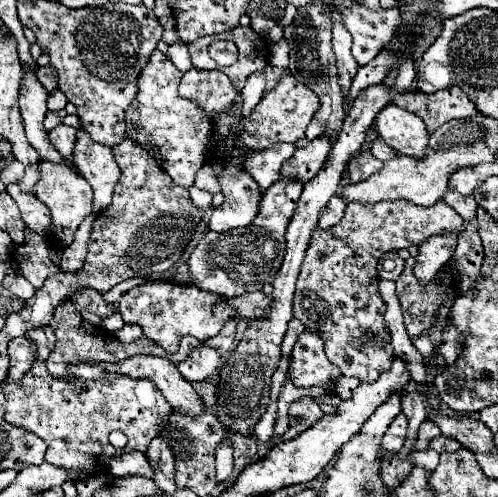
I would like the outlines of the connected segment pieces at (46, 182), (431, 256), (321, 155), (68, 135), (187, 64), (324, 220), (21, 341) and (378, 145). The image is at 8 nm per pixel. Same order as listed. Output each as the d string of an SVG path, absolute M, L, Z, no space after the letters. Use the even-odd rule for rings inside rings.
M41 160L41 184L37 184L35 196L41 198L43 204L47 204L51 210L53 216L51 238L59 240L59 246L67 248L73 242L73 234L77 226L91 214L91 198L93 198L91 186L83 176L69 172L67 168L57 168L57 164L49 164Z
M431 236L419 246L419 256L415 262L415 276L421 286L427 286L437 272L453 258L457 250L457 236Z
M327 134L311 140L305 148L299 148L281 168L283 176L291 176L291 178L299 178L301 182L311 180L317 170L321 168L321 164L325 162L327 154L331 150L331 140Z
M59 124L49 132L49 138L53 140L53 146L61 152L64 158L71 159L75 142L77 142L77 130L65 124Z
M181 42L171 44L169 50L167 50L167 56L169 56L169 60L171 60L181 72L187 72L187 70L191 68L191 58L189 58L187 44L181 44Z
M333 196L327 204L327 208L321 212L321 218L319 218L319 226L321 228L329 228L333 224L337 224L343 214L345 214L345 208L347 208L347 202L341 198L341 196Z
M13 338L9 342L9 360L11 360L11 372L9 372L9 380L19 380L35 362L37 358L37 348L35 344L25 338Z
M377 140L377 142L375 142L375 148L371 148L371 152L373 152L373 156L377 156L377 158L383 160L383 162L393 160L393 158L399 156L399 154L397 154L393 148L389 148L383 140Z

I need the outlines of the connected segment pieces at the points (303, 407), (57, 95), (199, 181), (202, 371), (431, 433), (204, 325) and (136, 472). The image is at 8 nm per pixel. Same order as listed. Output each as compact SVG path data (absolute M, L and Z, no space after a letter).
M303 398L293 402L293 406L289 406L289 420L297 432L311 428L321 416L323 416L323 410L313 398Z
M55 90L55 92L51 92L51 94L49 94L49 100L47 100L49 110L63 110L63 108L65 108L65 104L67 104L67 98L65 98L65 94L63 94L63 92Z
M205 164L205 166L197 172L195 186L197 186L199 190L209 192L209 194L219 194L219 192L221 192L221 186L217 184L217 178L213 176L213 170L209 168L209 164Z
M201 346L201 348L193 348L191 356L187 356L187 360L177 364L177 370L185 380L201 382L207 380L217 370L217 366L219 366L217 352L213 352L213 348L209 346Z
M425 420L425 422L419 426L419 432L417 432L417 440L415 440L415 444L413 444L413 450L427 450L427 448L429 448L429 442L431 442L435 436L441 436L441 430L439 430L431 420Z
M163 278L159 280L147 280L133 290L125 292L119 300L117 310L121 312L125 324L139 324L143 328L143 334L157 344L161 344L167 352L177 352L179 340L185 334L191 334L199 340L207 340L211 336L217 336L217 332L223 328L223 324L229 320L229 308L221 308L217 304L219 296L205 292L195 292L191 288L181 288L173 282L167 282Z
M129 452L125 456L115 456L113 464L109 464L113 476L145 476L153 478L153 466L145 452Z

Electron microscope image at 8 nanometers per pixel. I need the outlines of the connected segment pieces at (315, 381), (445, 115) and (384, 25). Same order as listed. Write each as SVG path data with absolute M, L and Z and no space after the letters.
M305 330L291 356L291 366L289 366L289 380L297 388L311 388L319 386L325 388L325 396L335 394L335 384L341 378L341 370L333 366L323 350L323 338L315 330Z
M449 86L433 94L423 94L419 90L397 94L395 104L423 118L429 134L433 134L441 124L449 120L469 118L469 116L479 114L477 106L457 86Z
M351 6L341 8L341 12L345 28L349 28L353 34L353 56L357 58L359 66L371 62L401 24L397 8L373 12L363 6Z

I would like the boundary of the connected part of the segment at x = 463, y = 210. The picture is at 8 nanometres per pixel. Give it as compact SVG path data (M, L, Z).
M447 192L445 194L445 202L449 206L453 206L463 216L463 220L475 220L477 218L477 202L475 202L473 196L463 196L463 194L457 194L457 192Z

